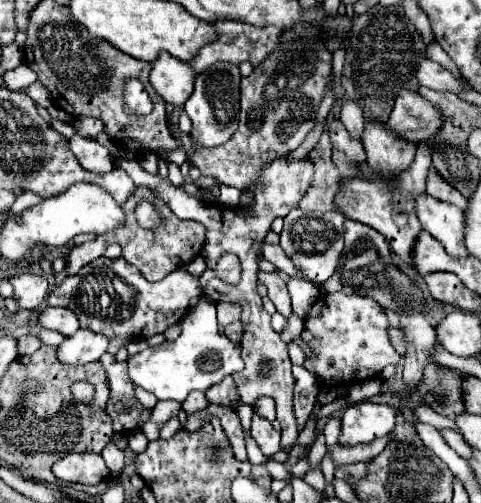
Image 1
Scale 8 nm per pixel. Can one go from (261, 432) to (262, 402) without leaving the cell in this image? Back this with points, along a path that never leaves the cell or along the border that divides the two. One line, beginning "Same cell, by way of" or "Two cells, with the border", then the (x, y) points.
Two cells, with the border (255, 413), (258, 414), (258, 416), (261, 416), (262, 418), (265, 418), (267, 419), (267, 421), (271, 422)

